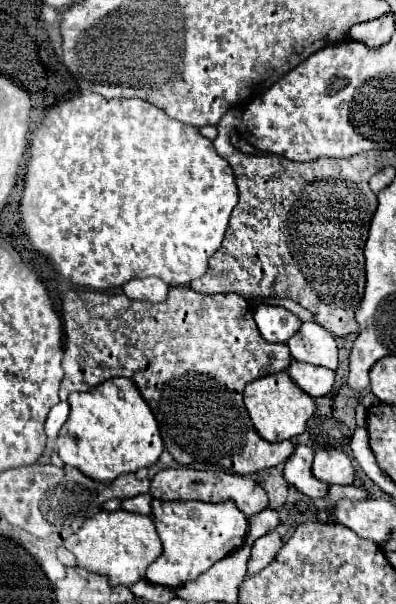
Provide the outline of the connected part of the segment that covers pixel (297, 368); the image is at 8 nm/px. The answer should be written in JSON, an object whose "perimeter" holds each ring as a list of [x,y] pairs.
{"perimeter":[[[292,361],[288,373],[296,381],[296,385],[312,397],[328,395],[336,379],[336,371],[330,371],[326,367],[316,367],[312,363],[300,363],[300,361]]]}

